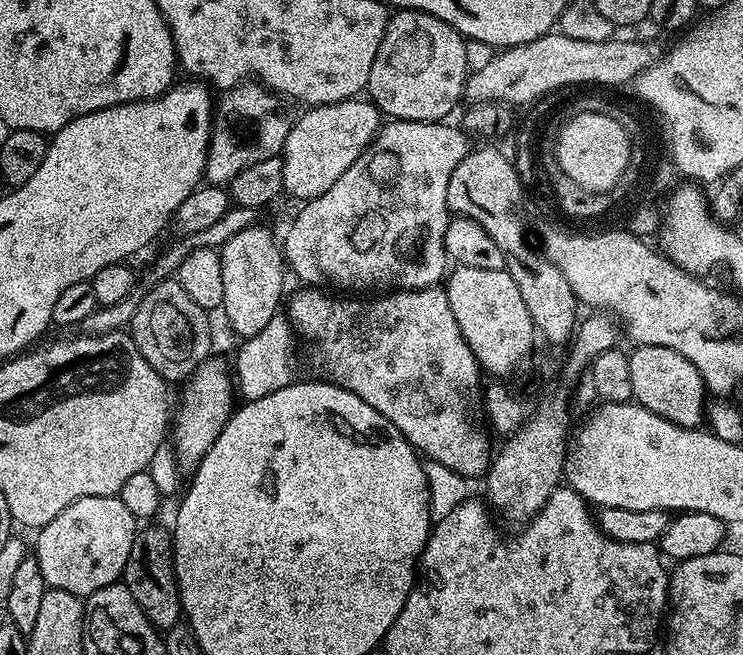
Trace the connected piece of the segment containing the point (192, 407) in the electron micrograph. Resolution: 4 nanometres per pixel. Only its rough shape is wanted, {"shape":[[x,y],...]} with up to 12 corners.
{"shape":[[203,360],[183,385],[170,444],[191,474],[232,416],[234,372]]}

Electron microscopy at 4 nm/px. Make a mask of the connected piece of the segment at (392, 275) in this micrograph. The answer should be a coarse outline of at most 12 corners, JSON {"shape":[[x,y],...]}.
{"shape":[[389,119],[282,236],[301,285],[445,279],[448,122]]}

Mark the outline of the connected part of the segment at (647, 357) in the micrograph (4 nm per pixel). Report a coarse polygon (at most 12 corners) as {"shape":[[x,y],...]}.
{"shape":[[678,350],[628,352],[632,400],[683,428],[706,420],[702,374]]}

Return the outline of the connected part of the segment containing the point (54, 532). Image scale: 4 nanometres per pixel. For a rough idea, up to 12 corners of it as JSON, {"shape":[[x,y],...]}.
{"shape":[[119,495],[78,498],[35,533],[49,588],[117,583],[138,531]]}

